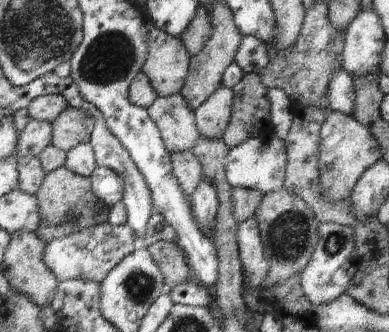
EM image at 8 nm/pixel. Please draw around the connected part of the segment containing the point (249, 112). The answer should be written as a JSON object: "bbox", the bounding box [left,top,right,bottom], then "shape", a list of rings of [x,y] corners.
{"bbox":[222,74,271,149],"shape":[[[245,74],[231,89],[234,91],[232,112],[222,138],[229,149],[271,129],[269,89],[262,84],[261,76]]]}

